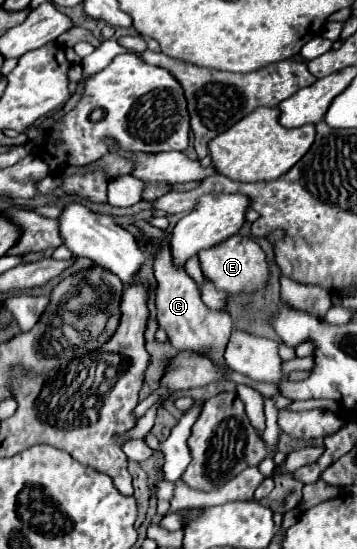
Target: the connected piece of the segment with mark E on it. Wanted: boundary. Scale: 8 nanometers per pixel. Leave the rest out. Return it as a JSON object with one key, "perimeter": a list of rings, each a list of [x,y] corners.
{"perimeter":[[[234,234],[232,238],[226,238],[224,242],[212,246],[208,250],[200,250],[198,258],[200,258],[200,264],[202,264],[204,276],[208,276],[216,284],[216,288],[220,288],[228,294],[260,290],[268,280],[266,256],[264,256],[262,248],[248,236]]]}

